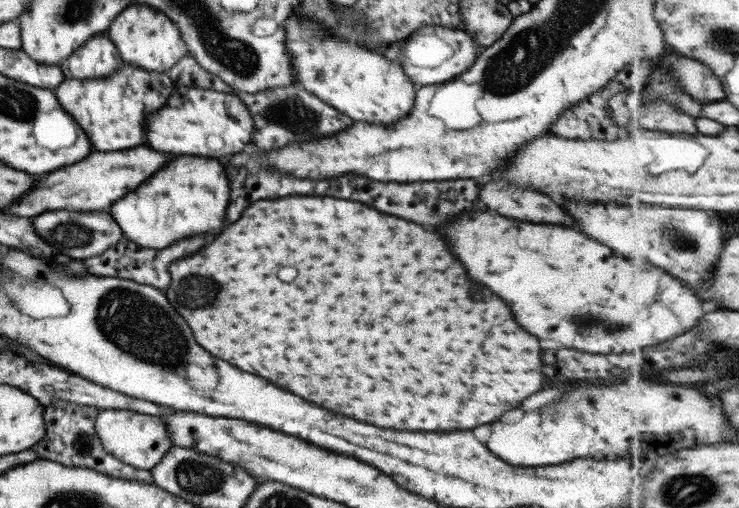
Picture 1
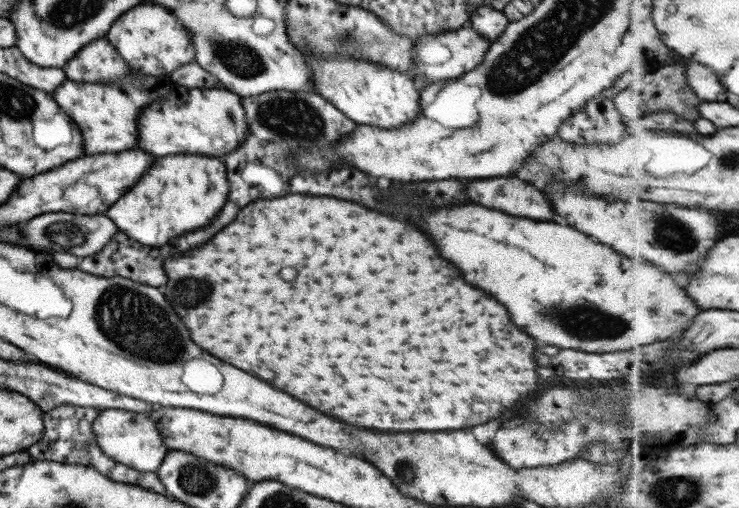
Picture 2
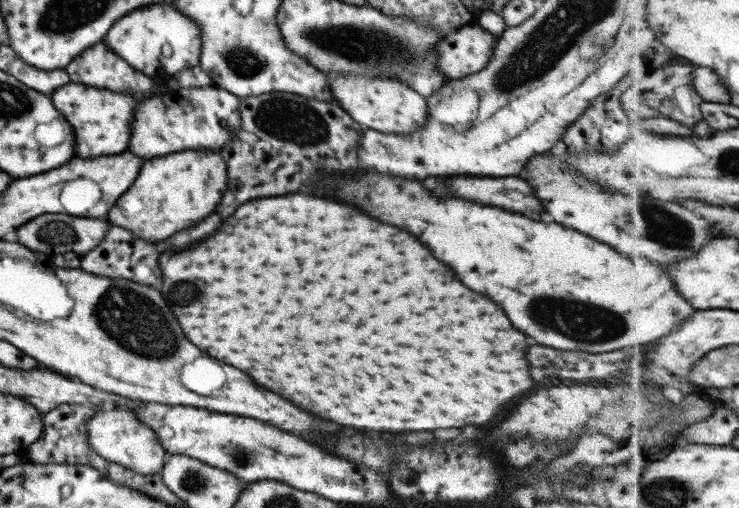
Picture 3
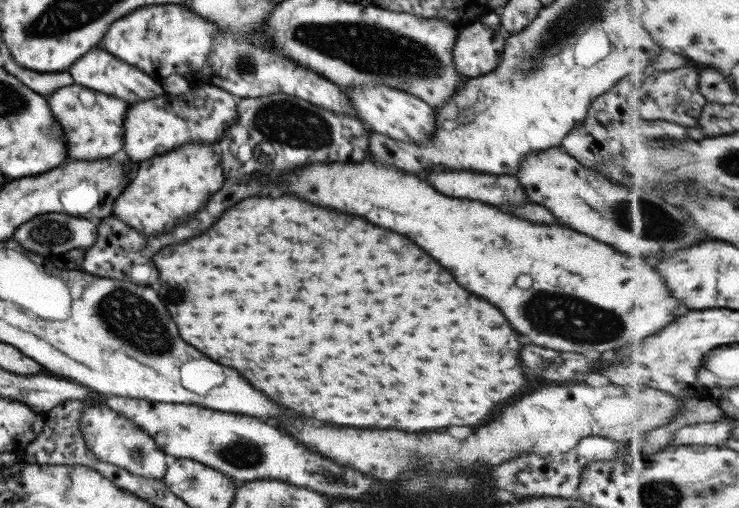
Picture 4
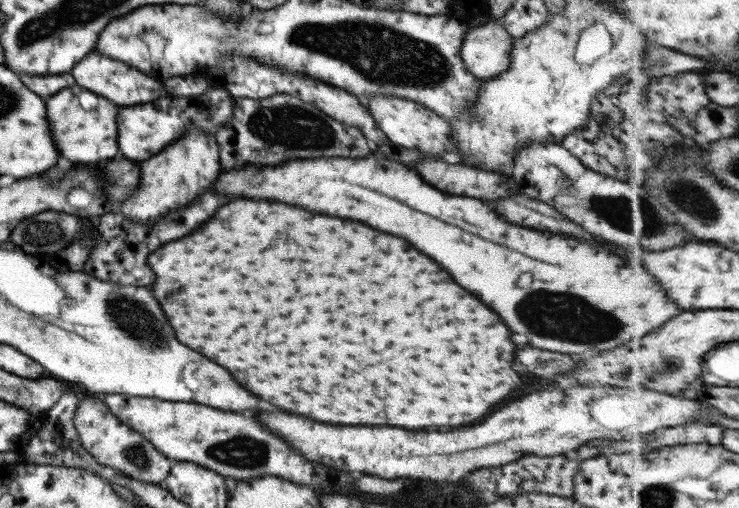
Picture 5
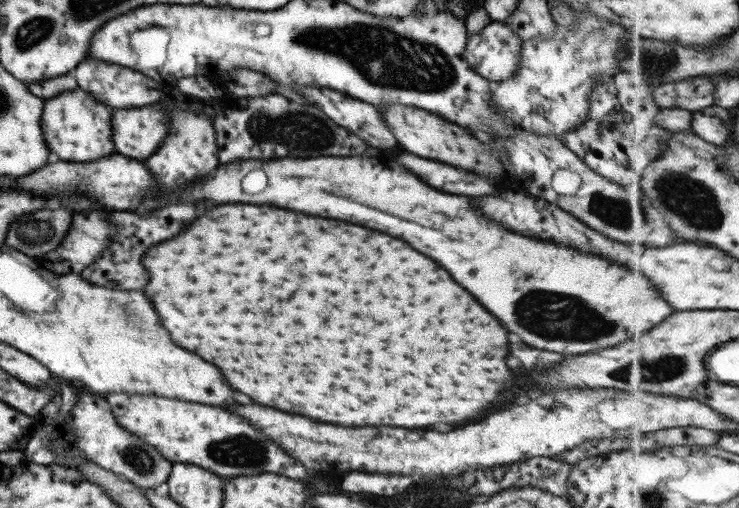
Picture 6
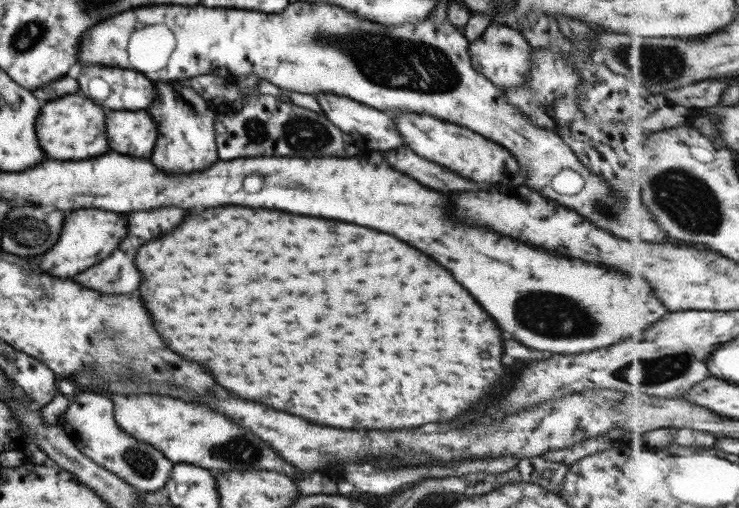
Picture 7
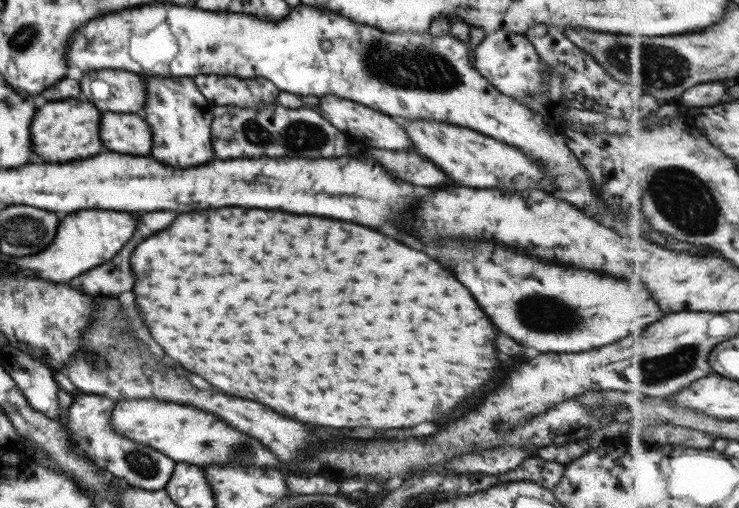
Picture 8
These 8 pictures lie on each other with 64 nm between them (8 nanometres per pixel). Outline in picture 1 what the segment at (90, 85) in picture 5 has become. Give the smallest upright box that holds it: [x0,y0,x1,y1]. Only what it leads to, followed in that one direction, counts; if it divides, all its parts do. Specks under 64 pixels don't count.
[59,33,122,79]

